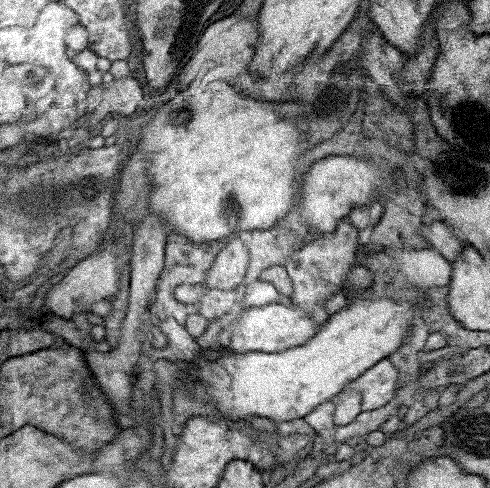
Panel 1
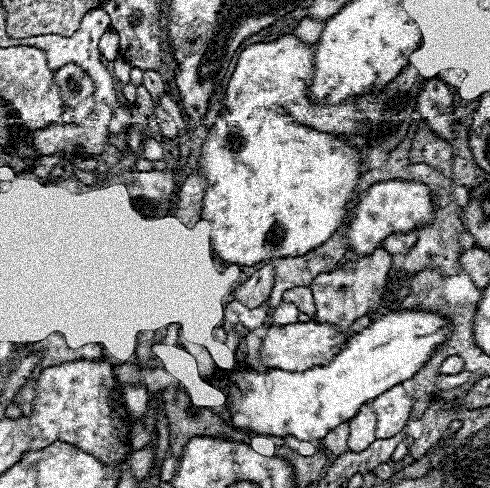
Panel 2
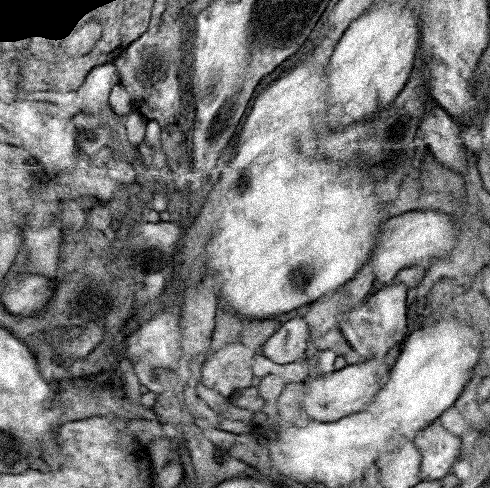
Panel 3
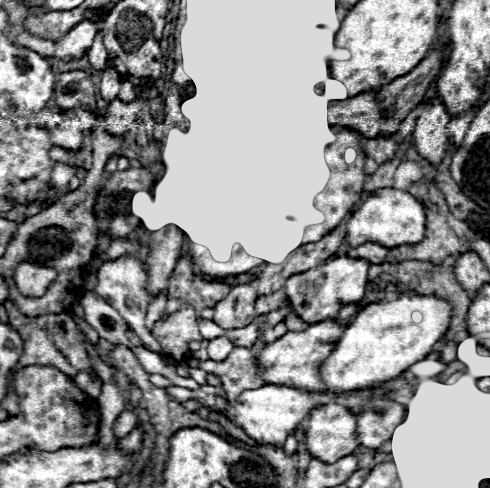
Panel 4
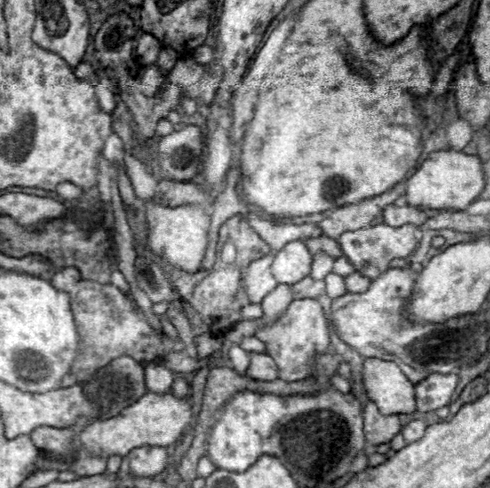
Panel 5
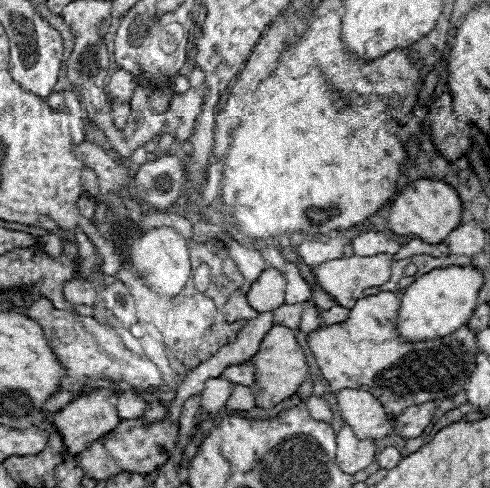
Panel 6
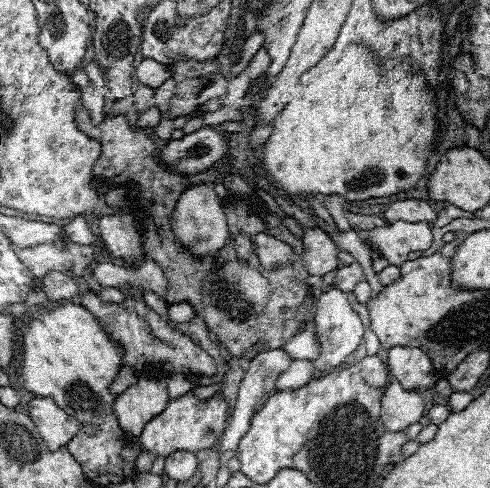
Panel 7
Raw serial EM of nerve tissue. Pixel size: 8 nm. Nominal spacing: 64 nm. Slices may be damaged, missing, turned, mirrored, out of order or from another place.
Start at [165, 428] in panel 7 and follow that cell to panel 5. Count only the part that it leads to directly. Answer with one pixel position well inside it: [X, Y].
[156, 420]

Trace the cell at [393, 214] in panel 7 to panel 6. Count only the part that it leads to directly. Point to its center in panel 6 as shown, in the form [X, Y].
[370, 243]

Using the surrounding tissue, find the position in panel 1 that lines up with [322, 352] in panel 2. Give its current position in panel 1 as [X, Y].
[302, 333]

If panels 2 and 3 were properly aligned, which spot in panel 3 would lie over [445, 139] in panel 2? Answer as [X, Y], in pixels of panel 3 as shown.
[453, 166]

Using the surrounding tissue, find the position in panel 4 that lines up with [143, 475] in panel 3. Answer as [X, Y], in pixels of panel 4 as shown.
[92, 427]

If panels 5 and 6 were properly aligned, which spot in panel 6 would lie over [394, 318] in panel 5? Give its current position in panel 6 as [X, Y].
[368, 348]

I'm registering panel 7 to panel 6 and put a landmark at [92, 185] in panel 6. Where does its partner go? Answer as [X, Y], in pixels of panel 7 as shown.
[110, 163]

